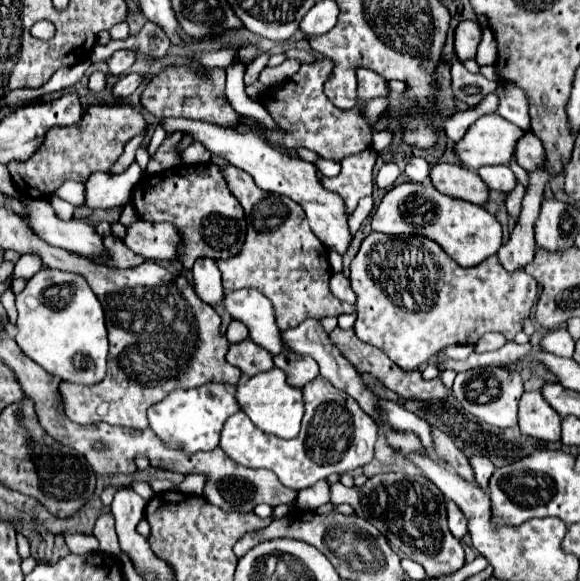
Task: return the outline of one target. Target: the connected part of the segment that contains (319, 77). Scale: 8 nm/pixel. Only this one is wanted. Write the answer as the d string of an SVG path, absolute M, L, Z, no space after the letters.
M318 59L308 65L300 65L300 71L286 79L282 85L270 87L268 95L262 99L266 111L274 117L274 121L284 129L284 133L270 133L266 131L266 137L282 147L282 149L296 149L296 147L306 147L314 153L318 153L322 159L332 159L332 161L342 161L348 155L360 153L372 145L372 129L360 115L360 105L366 99L380 97L388 93L388 81L378 75L372 69L357 70L357 95L358 103L350 111L342 111L338 107L332 107L328 103L328 97L324 95L324 83L330 77L332 63L328 59Z

